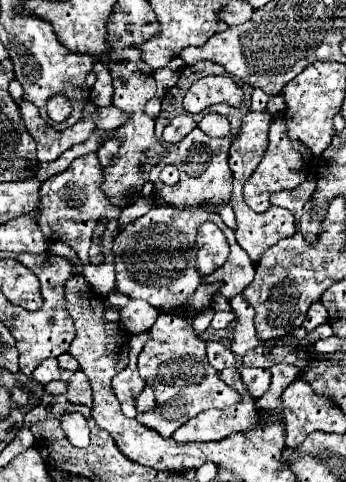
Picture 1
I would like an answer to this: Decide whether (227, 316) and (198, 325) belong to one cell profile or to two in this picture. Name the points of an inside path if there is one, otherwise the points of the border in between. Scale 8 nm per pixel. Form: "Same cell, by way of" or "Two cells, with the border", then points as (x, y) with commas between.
Two cells, with the border (210, 327), (211, 321), (213, 320), (213, 317), (215, 316), (216, 312)

